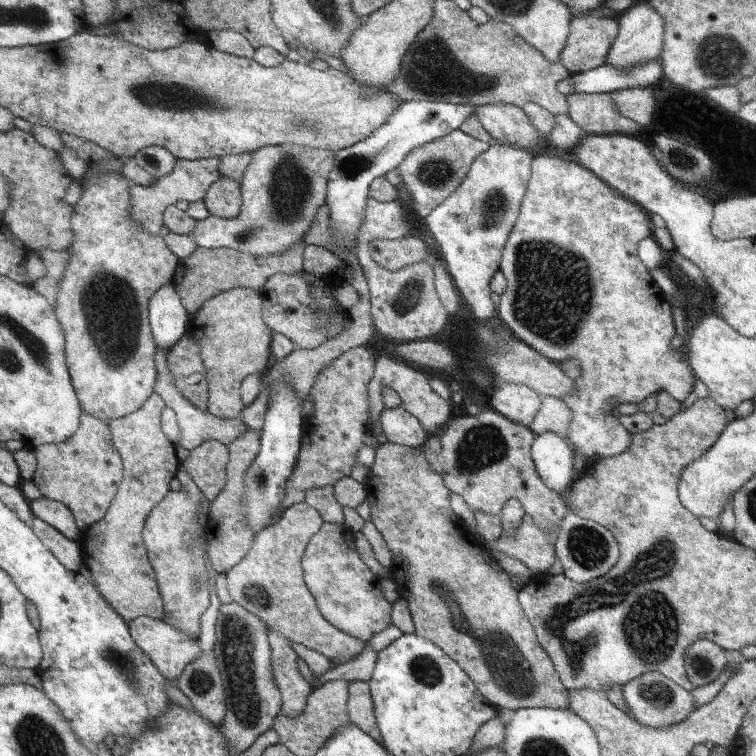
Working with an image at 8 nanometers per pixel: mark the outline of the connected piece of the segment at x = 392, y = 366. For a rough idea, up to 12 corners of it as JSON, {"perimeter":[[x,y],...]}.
{"perimeter":[[380,354],[367,389],[370,432],[384,436],[380,415],[386,408],[383,386],[427,434],[452,416],[430,380],[412,365]]}

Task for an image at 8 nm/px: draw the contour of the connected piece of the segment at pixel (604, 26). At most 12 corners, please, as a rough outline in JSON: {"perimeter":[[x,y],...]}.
{"perimeter":[[572,16],[559,63],[571,75],[601,67],[612,17]]}

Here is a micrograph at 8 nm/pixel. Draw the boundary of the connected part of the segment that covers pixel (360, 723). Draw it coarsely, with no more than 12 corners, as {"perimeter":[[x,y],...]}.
{"perimeter":[[349,682],[347,715],[384,747],[369,684]]}

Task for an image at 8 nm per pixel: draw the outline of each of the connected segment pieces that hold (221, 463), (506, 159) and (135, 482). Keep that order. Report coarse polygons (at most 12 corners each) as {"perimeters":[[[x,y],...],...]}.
{"perimeters":[[[209,440],[182,465],[211,503],[226,486],[227,445]],[[497,142],[425,217],[474,318],[519,215],[533,152]],[[156,393],[108,422],[123,479],[77,540],[126,622],[166,614],[141,535],[180,463]]]}

